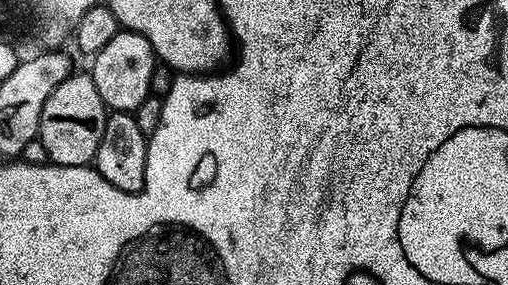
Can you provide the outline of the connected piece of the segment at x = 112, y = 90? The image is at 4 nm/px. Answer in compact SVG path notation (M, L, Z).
M121 29L109 43L94 54L93 65L89 67L98 95L112 112L136 112L144 103L157 66L157 58L143 35Z

